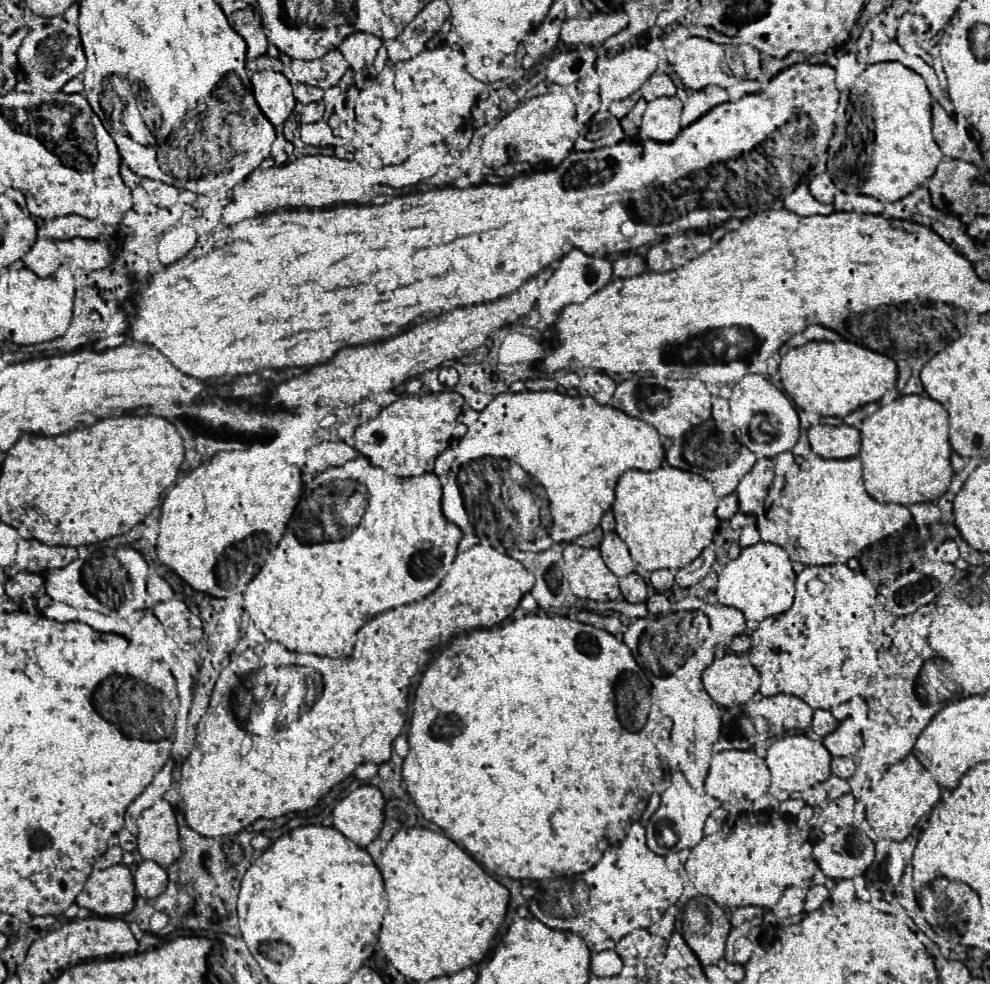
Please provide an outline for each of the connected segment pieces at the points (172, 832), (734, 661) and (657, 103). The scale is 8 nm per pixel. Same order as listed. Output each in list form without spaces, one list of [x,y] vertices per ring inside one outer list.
[[[160,800],[154,806],[146,808],[136,818],[136,828],[138,828],[136,848],[142,858],[154,860],[160,866],[168,866],[180,856],[182,846],[178,838],[178,826],[166,800]]]
[[[738,654],[714,658],[704,670],[702,684],[718,706],[746,704],[758,688],[758,672]]]
[[[678,96],[660,98],[648,102],[646,114],[640,124],[640,132],[644,140],[656,140],[660,144],[668,144],[676,140],[680,134],[680,112],[684,104]]]

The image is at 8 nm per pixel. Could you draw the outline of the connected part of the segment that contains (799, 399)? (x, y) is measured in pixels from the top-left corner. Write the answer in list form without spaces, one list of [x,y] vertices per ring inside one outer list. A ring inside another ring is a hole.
[[[846,340],[806,342],[804,346],[788,348],[782,352],[778,374],[784,392],[798,408],[814,412],[816,416],[844,418],[854,408],[882,398],[882,394],[894,384],[896,364],[884,354]]]

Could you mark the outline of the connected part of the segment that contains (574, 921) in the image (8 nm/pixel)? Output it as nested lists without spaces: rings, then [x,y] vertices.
[[[634,822],[624,840],[620,840],[620,844],[616,846],[606,848],[602,860],[588,872],[576,876],[554,876],[546,882],[540,882],[532,898],[528,898],[528,912],[552,930],[564,930],[582,936],[590,952],[602,952],[614,950],[614,946],[634,928],[648,928],[650,924],[660,920],[662,914],[682,896],[682,888],[684,882],[678,876],[678,872],[670,872],[664,866],[664,860],[646,846],[642,822]]]

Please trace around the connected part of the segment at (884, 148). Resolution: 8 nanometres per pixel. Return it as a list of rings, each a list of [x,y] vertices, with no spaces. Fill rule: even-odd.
[[[878,62],[868,66],[856,78],[854,88],[846,96],[846,126],[836,146],[834,164],[830,170],[836,188],[842,192],[860,192],[888,204],[922,186],[944,158],[932,136],[932,104],[934,98],[928,92],[926,82],[916,72],[898,62]]]

